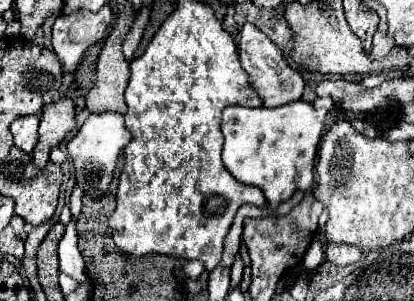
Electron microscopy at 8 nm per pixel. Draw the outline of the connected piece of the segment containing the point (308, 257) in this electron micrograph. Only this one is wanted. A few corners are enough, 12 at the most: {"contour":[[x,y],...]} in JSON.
{"contour":[[315,239],[305,253],[303,267],[313,271],[321,259],[321,241]]}

